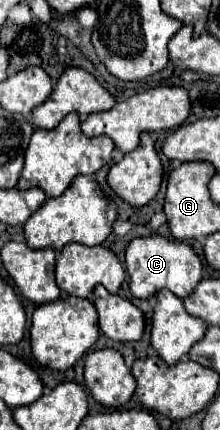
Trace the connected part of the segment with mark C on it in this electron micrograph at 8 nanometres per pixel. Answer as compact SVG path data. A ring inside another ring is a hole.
M161 235L133 239L125 251L125 265L129 273L129 291L137 299L147 299L155 295L159 289L169 289L177 297L185 299L193 293L193 289L201 281L203 271L201 259L187 243L165 239Z

